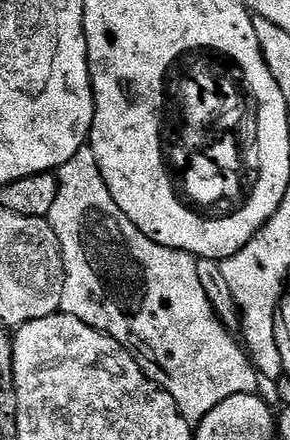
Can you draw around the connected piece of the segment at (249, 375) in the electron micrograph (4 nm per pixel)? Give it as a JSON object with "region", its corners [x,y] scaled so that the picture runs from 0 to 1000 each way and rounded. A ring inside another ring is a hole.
{"region":[[[466,541],[466,568],[479,568],[479,577],[493,577],[493,595],[507,595],[507,705],[493,705],[479,741],[466,741],[466,759],[479,759],[479,805],[510,843],[538,841],[531,866],[597,900],[628,957],[683,964],[710,941],[734,936],[734,927],[748,927],[748,918],[821,895],[883,893],[897,884],[897,852],[869,832],[848,793],[821,775],[810,780],[793,755],[755,734],[714,680],[714,659],[686,634],[690,598],[672,580],[528,555],[510,550],[510,541]]]}

